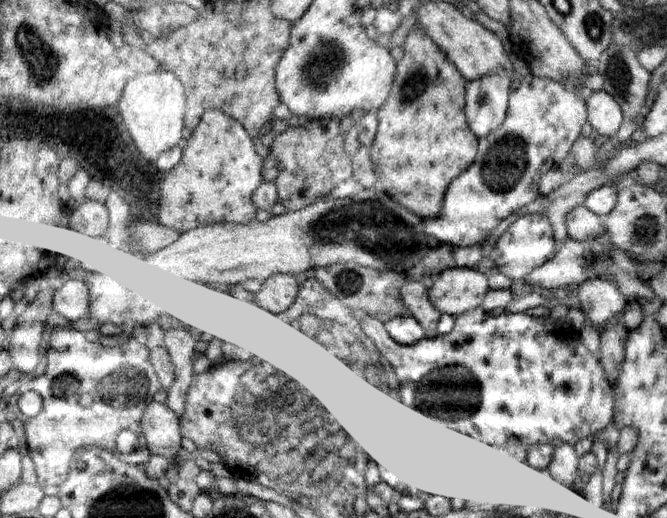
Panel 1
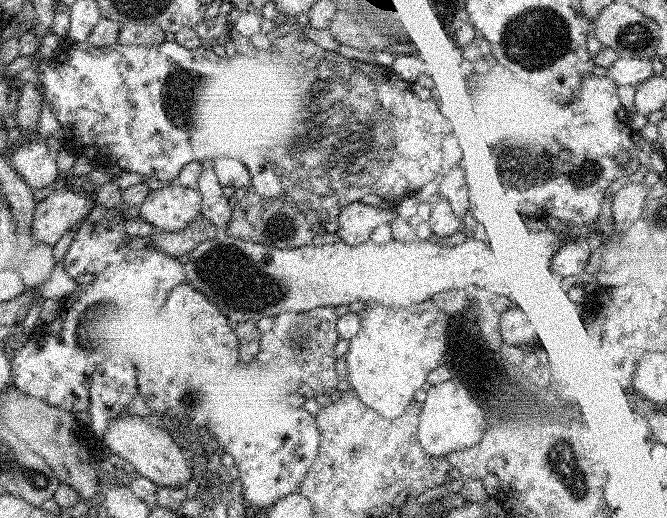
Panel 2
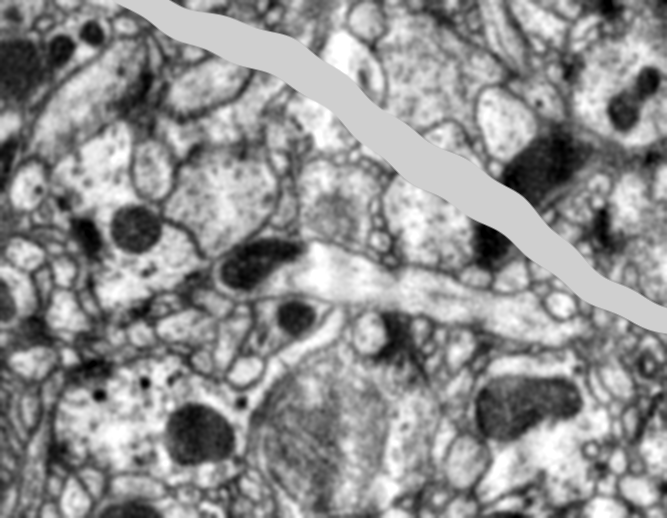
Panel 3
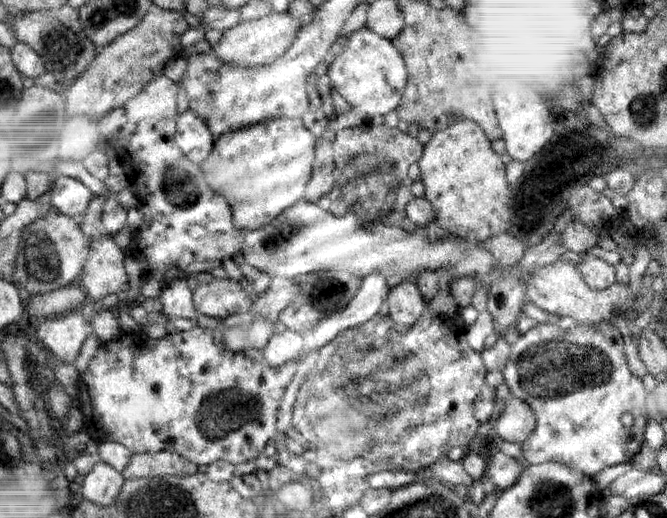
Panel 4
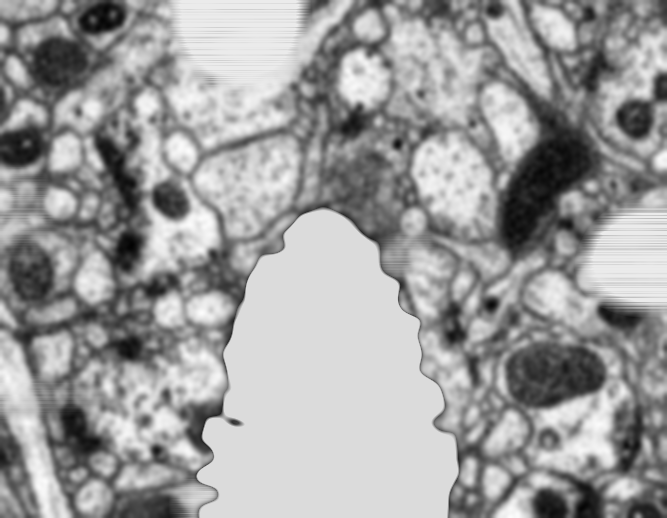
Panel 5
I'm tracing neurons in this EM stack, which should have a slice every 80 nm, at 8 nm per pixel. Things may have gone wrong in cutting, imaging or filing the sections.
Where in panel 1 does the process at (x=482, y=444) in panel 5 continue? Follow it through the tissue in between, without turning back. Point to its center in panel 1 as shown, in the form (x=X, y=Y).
(x=159, y=427)

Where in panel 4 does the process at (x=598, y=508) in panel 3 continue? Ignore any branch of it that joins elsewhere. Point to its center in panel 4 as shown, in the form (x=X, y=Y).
(x=638, y=482)

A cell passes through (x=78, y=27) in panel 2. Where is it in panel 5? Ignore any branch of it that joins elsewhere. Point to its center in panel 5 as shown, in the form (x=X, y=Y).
(x=95, y=499)

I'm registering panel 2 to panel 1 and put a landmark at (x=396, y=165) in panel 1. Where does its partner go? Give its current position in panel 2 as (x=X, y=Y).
(x=214, y=338)

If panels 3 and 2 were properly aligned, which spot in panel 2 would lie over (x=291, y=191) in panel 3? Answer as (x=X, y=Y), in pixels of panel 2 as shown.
(x=251, y=359)

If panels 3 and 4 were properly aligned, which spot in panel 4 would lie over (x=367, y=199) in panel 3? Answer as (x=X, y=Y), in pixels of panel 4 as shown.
(x=406, y=163)

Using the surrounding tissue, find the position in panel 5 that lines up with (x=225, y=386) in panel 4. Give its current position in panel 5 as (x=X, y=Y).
(x=217, y=394)

